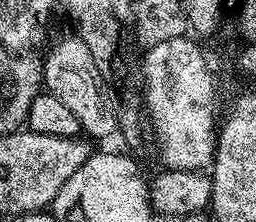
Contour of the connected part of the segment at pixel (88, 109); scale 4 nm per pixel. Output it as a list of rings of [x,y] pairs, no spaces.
[[[75,33],[70,35],[68,39],[52,45],[47,61],[45,59],[42,66],[43,82],[49,94],[57,97],[57,101],[62,101],[77,116],[84,136],[92,140],[107,139],[111,134],[114,136],[119,129],[120,108],[117,106],[117,99],[111,96],[111,91],[107,88],[107,79],[93,61],[85,41],[79,39]]]

